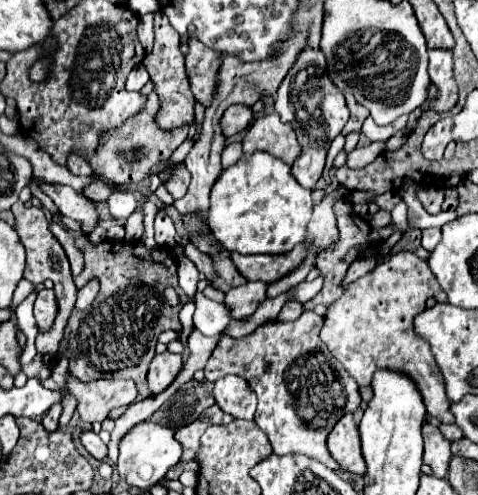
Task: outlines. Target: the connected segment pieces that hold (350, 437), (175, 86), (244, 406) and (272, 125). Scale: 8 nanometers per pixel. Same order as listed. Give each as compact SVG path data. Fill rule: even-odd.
M346 413L330 431L326 439L326 447L332 455L332 459L350 473L364 473L366 463L362 461L360 453L360 437L358 437L358 427L352 419L352 413Z
M156 13L154 17L154 47L148 53L148 61L144 61L150 79L154 81L154 91L158 93L162 101L162 109L158 113L158 125L164 129L172 129L178 125L190 125L194 119L194 95L190 91L188 75L184 69L184 55L180 53L180 35L174 33L172 25L162 17L162 13Z
M226 375L214 381L214 399L222 411L234 419L252 419L256 413L256 397L250 385L236 375Z
M268 113L252 121L246 137L242 139L244 153L266 151L284 163L292 161L302 153L302 147L296 139L296 131L290 123L282 123L278 113Z

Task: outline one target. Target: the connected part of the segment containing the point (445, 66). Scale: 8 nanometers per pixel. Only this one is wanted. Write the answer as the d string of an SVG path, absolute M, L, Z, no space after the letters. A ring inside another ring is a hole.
M430 47L428 57L430 57L428 73L430 73L430 79L438 85L440 93L438 93L438 101L426 101L422 109L424 111L428 109L448 111L456 105L456 93L458 93L458 87L452 77L452 51Z

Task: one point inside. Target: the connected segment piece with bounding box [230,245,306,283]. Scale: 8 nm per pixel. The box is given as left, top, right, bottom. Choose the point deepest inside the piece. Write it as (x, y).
(268, 268)

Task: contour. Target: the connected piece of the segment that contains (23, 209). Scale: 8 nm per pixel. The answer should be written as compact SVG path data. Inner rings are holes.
M18 201L12 207L12 213L14 213L14 219L16 219L16 233L18 233L20 241L22 241L22 245L26 247L26 269L24 269L24 277L28 281L32 281L32 283L44 283L46 279L52 279L54 281L54 293L58 297L58 317L54 321L54 329L50 329L50 333L38 333L38 337L36 337L36 349L38 349L40 355L44 355L44 353L58 355L60 341L64 337L64 327L66 327L66 323L68 323L68 319L72 315L72 309L74 309L78 287L74 283L74 277L72 277L72 271L70 271L70 263L66 259L66 253L60 247L60 243L54 239L54 235L50 233L48 221L46 221L42 209L28 207L22 201Z

